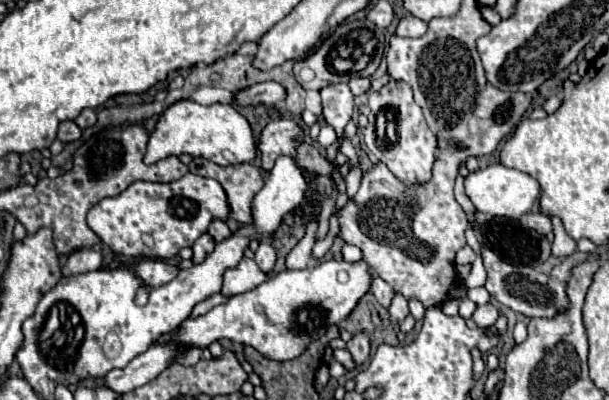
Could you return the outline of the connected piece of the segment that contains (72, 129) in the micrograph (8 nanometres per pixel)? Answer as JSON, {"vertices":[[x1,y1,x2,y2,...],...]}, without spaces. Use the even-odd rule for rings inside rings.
{"vertices":[[64,121,62,125,60,125,60,129,58,129,58,139,62,141,62,143,70,143,70,141,76,141,76,139,80,139,80,129,78,129,78,125,74,123,74,121]]}

